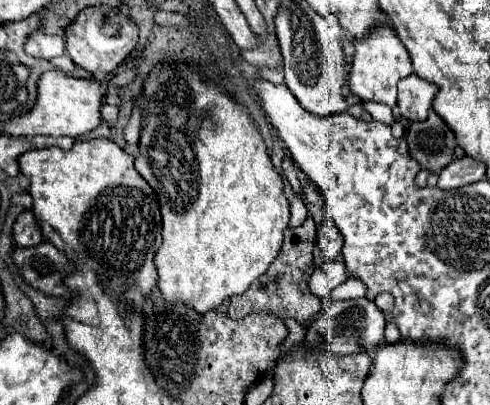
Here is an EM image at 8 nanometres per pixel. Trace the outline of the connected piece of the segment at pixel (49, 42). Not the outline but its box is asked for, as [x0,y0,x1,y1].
[25,31,65,59]

